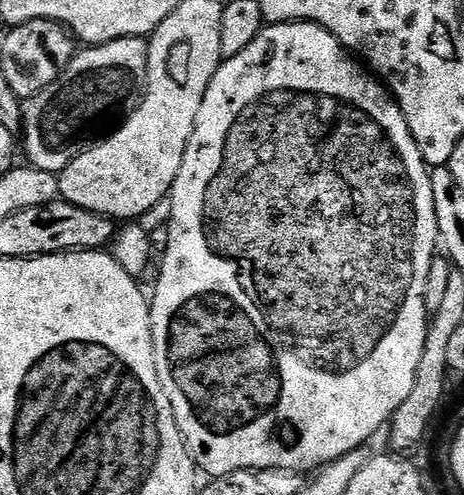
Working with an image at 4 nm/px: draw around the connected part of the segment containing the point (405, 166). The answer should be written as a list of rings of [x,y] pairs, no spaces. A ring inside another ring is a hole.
[[[290,21],[290,22],[289,22],[289,23],[285,23],[285,24],[284,24],[284,25],[267,25],[267,26],[266,26],[266,27],[265,27],[265,28],[264,28],[264,29],[263,29],[263,30],[261,30],[261,31],[260,31],[260,32],[259,32],[259,34],[258,34],[258,35],[257,35],[257,39],[253,39],[253,43],[249,43],[249,47],[245,47],[245,51],[241,51],[241,55],[237,55],[237,56],[236,56],[236,57],[229,57],[229,58],[226,58],[226,60],[224,60],[224,61],[223,61],[223,62],[222,62],[222,64],[220,64],[220,67],[219,67],[219,70],[217,70],[217,72],[215,72],[215,74],[214,74],[214,75],[213,75],[213,79],[212,79],[212,80],[211,80],[211,82],[210,82],[210,83],[209,83],[209,87],[208,87],[208,88],[207,88],[207,90],[206,90],[206,91],[205,91],[205,99],[204,99],[204,100],[203,100],[203,102],[202,102],[202,103],[201,103],[201,111],[200,111],[200,112],[199,112],[199,114],[198,114],[198,115],[197,115],[197,123],[196,123],[196,124],[195,124],[195,126],[194,126],[194,127],[193,127],[193,135],[192,135],[192,136],[191,136],[191,138],[190,138],[190,139],[189,139],[189,147],[188,147],[188,148],[187,148],[187,150],[186,150],[186,151],[185,151],[185,159],[184,159],[184,160],[183,160],[183,162],[182,162],[182,163],[181,163],[181,171],[177,171],[177,179],[176,179],[176,180],[175,180],[175,182],[174,182],[174,183],[173,183],[173,187],[172,187],[172,188],[171,188],[171,192],[170,192],[170,194],[169,194],[169,205],[170,205],[170,201],[171,201],[171,222],[169,222],[169,247],[168,247],[168,248],[167,248],[167,249],[166,249],[166,250],[165,250],[165,251],[164,251],[164,253],[163,253],[163,254],[162,254],[162,255],[161,255],[161,261],[163,261],[163,266],[161,266],[161,267],[160,267],[160,269],[159,269],[159,282],[157,282],[157,283],[156,283],[156,285],[155,285],[155,297],[154,297],[154,293],[153,293],[153,296],[152,296],[152,297],[151,297],[151,298],[150,298],[150,301],[149,301],[149,304],[150,304],[150,306],[151,306],[151,330],[152,330],[152,331],[153,331],[153,347],[154,347],[154,348],[155,348],[155,358],[156,358],[156,359],[157,359],[157,371],[158,371],[158,372],[159,372],[159,378],[160,378],[160,379],[161,379],[161,380],[163,380],[163,386],[164,386],[164,387],[165,387],[165,391],[166,391],[166,392],[167,392],[167,398],[169,398],[169,399],[170,399],[170,401],[171,401],[171,406],[172,406],[172,407],[173,407],[173,415],[174,415],[174,416],[175,416],[175,422],[176,422],[176,423],[177,423],[177,427],[178,427],[178,428],[179,428],[179,433],[180,433],[180,434],[181,434],[181,436],[182,436],[182,437],[183,437],[183,441],[184,441],[184,443],[186,443],[186,445],[187,445],[187,450],[189,450],[189,451],[190,451],[190,452],[191,452],[191,457],[192,457],[192,459],[193,459],[193,460],[194,460],[194,461],[195,461],[195,463],[196,463],[196,466],[198,466],[198,468],[199,468],[199,469],[200,469],[200,470],[202,470],[202,472],[203,472],[203,469],[204,469],[204,471],[205,471],[205,472],[207,472],[207,473],[208,473],[208,474],[207,474],[207,475],[206,475],[206,476],[207,476],[207,477],[208,477],[208,478],[211,478],[211,479],[214,479],[214,478],[216,478],[216,477],[228,477],[228,475],[229,475],[229,474],[231,474],[231,473],[232,473],[232,472],[233,472],[233,471],[237,471],[237,470],[238,470],[238,469],[282,469],[282,470],[284,470],[284,471],[300,471],[300,470],[299,470],[299,469],[313,469],[313,470],[311,470],[311,471],[315,471],[315,470],[318,470],[318,469],[319,469],[319,468],[320,468],[320,467],[322,467],[322,466],[325,466],[325,465],[328,465],[328,464],[329,464],[329,462],[330,462],[330,461],[336,461],[336,460],[337,460],[337,459],[341,459],[341,455],[345,455],[345,454],[346,454],[346,453],[348,453],[348,452],[349,452],[349,451],[353,451],[353,450],[354,450],[354,449],[359,449],[359,448],[362,448],[362,447],[363,447],[363,446],[366,446],[366,445],[367,445],[367,444],[368,444],[368,442],[370,442],[370,439],[371,439],[371,436],[373,436],[373,435],[374,435],[374,433],[375,433],[375,432],[376,432],[376,431],[377,431],[377,430],[379,430],[379,429],[382,429],[382,428],[384,428],[384,426],[386,426],[386,425],[387,425],[387,424],[388,424],[388,422],[390,422],[390,421],[391,421],[391,419],[392,419],[392,417],[393,417],[393,415],[394,415],[394,413],[395,413],[395,412],[396,412],[396,411],[397,411],[397,409],[398,409],[398,408],[399,408],[399,407],[401,407],[401,403],[403,403],[403,402],[405,402],[405,399],[407,399],[407,398],[408,398],[408,396],[409,396],[409,393],[410,393],[410,392],[411,392],[411,390],[412,390],[412,389],[413,389],[413,385],[414,385],[414,381],[415,381],[415,380],[416,380],[416,379],[417,379],[417,373],[418,373],[418,368],[419,368],[419,366],[420,366],[420,364],[421,364],[421,357],[422,357],[422,352],[423,352],[423,351],[425,351],[425,341],[424,341],[424,334],[425,334],[425,320],[426,320],[426,319],[427,319],[427,318],[428,318],[428,315],[429,315],[429,314],[428,314],[428,311],[427,311],[427,304],[426,304],[426,303],[425,303],[425,283],[426,283],[426,282],[427,282],[427,280],[428,280],[428,279],[429,279],[429,267],[430,267],[430,266],[431,266],[431,260],[432,260],[432,259],[433,259],[433,258],[435,258],[435,256],[436,256],[436,255],[437,255],[437,242],[438,242],[438,241],[439,241],[439,228],[438,228],[438,227],[437,227],[437,211],[436,211],[436,210],[435,210],[435,208],[434,208],[434,207],[433,207],[433,187],[432,187],[432,186],[431,186],[431,169],[430,169],[430,168],[429,168],[429,167],[428,167],[428,165],[427,165],[427,164],[426,164],[426,163],[425,163],[425,162],[423,162],[423,156],[422,156],[422,155],[421,155],[421,151],[420,151],[420,150],[419,150],[419,148],[418,148],[418,147],[417,147],[417,143],[416,143],[416,142],[415,142],[415,140],[414,140],[414,139],[413,139],[413,135],[412,135],[412,134],[411,134],[411,132],[410,132],[410,131],[409,131],[409,127],[408,127],[408,126],[407,126],[407,124],[406,124],[406,123],[405,123],[405,119],[404,119],[404,118],[403,118],[403,112],[401,112],[401,111],[400,111],[400,109],[399,109],[399,105],[398,105],[398,104],[397,104],[397,102],[395,102],[395,98],[394,98],[394,97],[392,97],[392,96],[391,96],[391,94],[390,94],[390,92],[389,92],[389,90],[388,90],[388,88],[387,88],[387,86],[386,86],[386,84],[384,84],[384,82],[383,82],[383,81],[382,81],[382,80],[380,80],[380,78],[379,78],[379,77],[378,77],[378,76],[375,76],[375,75],[372,75],[372,74],[371,74],[371,73],[370,73],[370,72],[368,72],[368,70],[367,70],[367,69],[366,69],[366,68],[364,68],[364,66],[363,66],[363,65],[362,65],[362,64],[360,64],[360,62],[359,62],[359,61],[358,61],[358,60],[356,60],[356,58],[355,58],[355,57],[354,57],[354,56],[352,56],[352,54],[351,54],[351,53],[350,53],[350,52],[348,52],[348,50],[346,50],[346,49],[344,49],[344,48],[343,48],[343,45],[342,45],[342,43],[341,43],[341,42],[340,42],[340,41],[339,41],[339,40],[337,40],[337,38],[335,38],[335,36],[334,36],[334,35],[333,35],[333,34],[331,34],[331,33],[330,33],[330,32],[329,32],[329,31],[325,31],[325,27],[321,27],[321,26],[320,26],[320,25],[314,25],[314,24],[313,24],[313,23],[309,23],[309,22],[308,22],[308,21]]]

